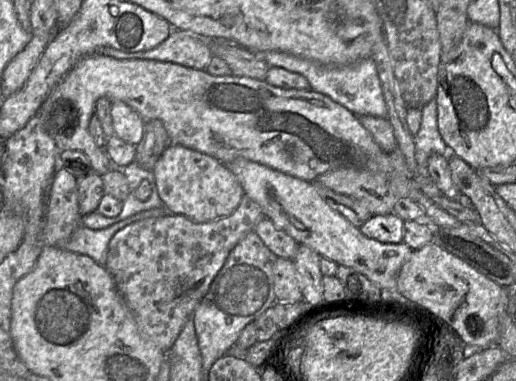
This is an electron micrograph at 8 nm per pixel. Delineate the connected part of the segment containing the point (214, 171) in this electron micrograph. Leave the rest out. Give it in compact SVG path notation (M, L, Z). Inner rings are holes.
M170 144L152 172L167 211L197 223L212 222L231 215L244 195L240 182L226 164L181 145Z

